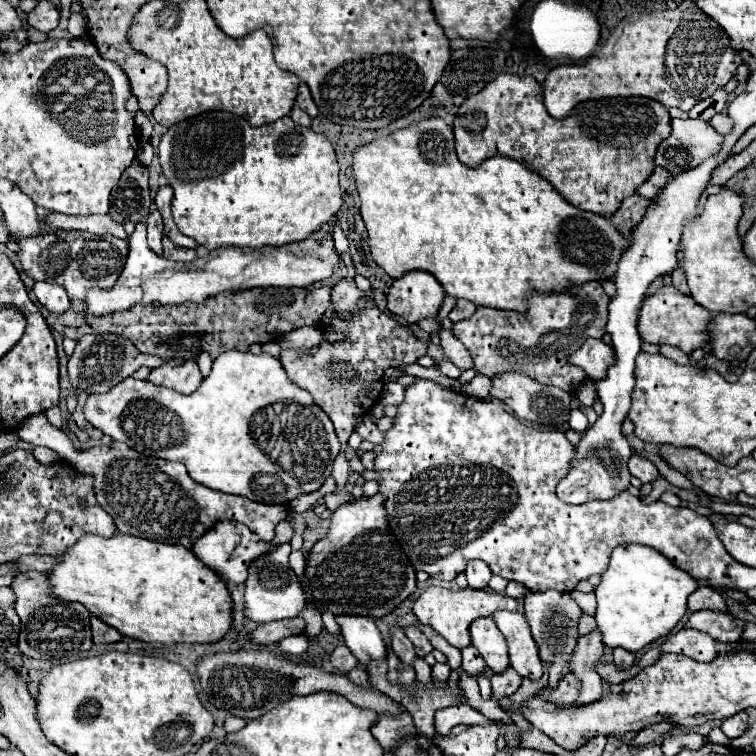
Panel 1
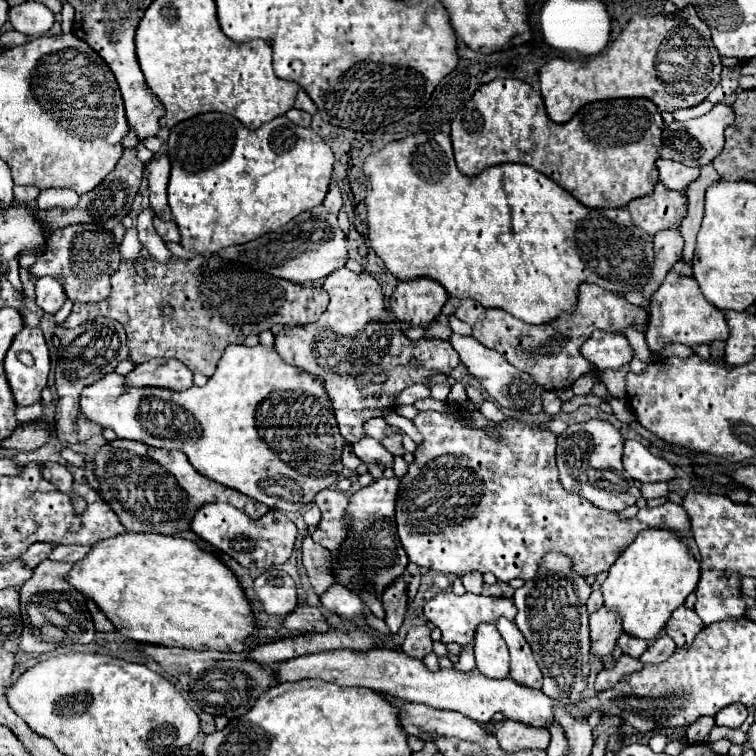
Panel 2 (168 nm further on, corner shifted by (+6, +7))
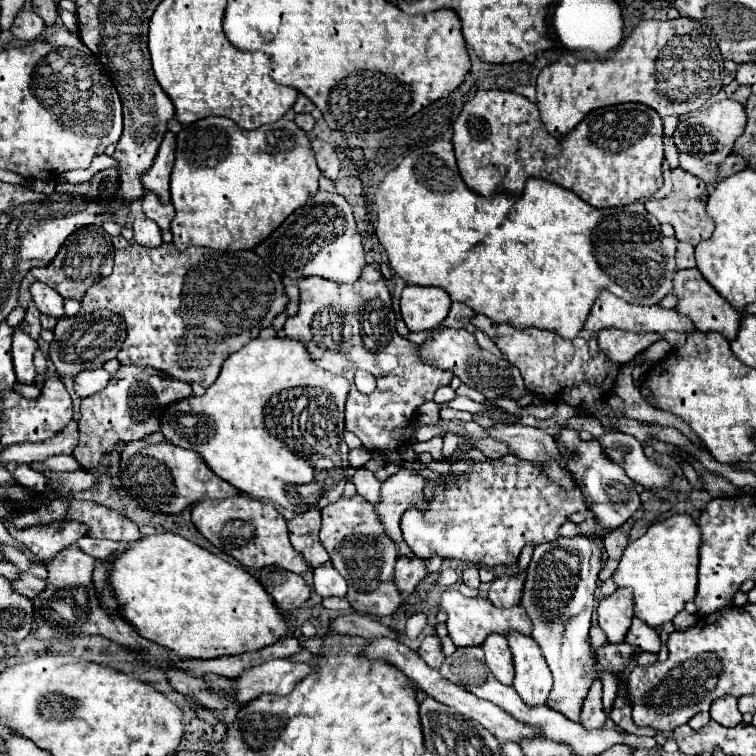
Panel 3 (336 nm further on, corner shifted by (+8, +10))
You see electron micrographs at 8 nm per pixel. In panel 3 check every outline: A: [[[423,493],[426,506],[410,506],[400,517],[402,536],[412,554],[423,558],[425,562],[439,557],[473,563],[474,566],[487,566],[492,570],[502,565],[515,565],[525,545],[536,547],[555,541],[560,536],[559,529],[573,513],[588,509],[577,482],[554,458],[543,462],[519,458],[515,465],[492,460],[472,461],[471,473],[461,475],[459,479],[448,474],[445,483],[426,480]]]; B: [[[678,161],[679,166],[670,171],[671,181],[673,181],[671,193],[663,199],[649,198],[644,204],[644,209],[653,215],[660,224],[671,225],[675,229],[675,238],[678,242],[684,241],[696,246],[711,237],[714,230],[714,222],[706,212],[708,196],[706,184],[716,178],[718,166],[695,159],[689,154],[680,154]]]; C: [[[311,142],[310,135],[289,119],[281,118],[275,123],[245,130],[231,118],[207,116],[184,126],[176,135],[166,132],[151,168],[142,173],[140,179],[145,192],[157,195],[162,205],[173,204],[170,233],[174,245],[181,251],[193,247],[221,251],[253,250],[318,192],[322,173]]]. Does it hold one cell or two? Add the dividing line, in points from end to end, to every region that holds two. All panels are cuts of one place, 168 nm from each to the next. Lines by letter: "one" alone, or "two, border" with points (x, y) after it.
A: one
B: two, border (678, 167), (692, 174), (706, 183)
C: two, border (176, 135), (174, 159), (169, 175), (170, 201)

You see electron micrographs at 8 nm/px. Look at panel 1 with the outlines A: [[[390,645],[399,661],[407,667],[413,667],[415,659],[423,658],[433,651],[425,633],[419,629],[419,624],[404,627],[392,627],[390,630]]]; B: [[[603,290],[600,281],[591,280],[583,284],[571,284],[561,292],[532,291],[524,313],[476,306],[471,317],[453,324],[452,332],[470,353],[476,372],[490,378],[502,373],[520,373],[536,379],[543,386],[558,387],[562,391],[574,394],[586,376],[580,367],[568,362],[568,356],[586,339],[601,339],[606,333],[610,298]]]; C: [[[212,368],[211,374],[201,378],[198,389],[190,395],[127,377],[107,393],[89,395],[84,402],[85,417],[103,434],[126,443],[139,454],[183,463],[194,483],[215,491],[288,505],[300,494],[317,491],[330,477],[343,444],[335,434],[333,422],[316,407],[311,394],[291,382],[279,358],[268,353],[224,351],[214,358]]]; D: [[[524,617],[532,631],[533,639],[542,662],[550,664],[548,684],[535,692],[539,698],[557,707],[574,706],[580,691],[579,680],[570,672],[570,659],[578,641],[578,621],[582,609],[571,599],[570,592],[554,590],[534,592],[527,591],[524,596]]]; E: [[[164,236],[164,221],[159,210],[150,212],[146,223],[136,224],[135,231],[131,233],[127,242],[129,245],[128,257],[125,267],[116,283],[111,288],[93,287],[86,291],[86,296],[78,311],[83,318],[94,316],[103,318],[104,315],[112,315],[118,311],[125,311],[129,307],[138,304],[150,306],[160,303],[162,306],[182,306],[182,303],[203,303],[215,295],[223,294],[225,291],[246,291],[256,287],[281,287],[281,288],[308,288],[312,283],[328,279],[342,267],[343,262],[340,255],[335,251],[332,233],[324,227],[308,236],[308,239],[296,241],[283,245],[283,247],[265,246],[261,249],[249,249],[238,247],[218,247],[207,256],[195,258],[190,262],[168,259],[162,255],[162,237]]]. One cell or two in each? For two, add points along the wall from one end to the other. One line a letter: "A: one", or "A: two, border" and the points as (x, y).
A: two, border (404, 629), (404, 634), (412, 643), (414, 651), (418, 656)
B: one
C: one
D: two, border (569, 672), (566, 671), (553, 686), (547, 684)
E: two, border (146, 223), (147, 244), (154, 252), (161, 255)

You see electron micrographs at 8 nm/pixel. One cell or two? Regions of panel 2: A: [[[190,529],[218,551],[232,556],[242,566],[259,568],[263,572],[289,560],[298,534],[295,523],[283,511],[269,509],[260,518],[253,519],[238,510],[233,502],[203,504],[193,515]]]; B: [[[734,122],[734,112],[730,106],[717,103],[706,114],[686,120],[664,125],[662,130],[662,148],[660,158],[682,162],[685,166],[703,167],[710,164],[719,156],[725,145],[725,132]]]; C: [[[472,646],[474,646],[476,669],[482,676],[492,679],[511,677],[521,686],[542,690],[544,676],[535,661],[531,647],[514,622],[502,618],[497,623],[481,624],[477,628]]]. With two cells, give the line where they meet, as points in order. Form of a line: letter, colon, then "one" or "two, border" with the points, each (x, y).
A: one
B: one
C: two, border (496, 623), (496, 628), (509, 652), (509, 676)

